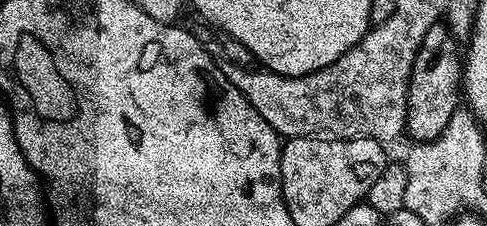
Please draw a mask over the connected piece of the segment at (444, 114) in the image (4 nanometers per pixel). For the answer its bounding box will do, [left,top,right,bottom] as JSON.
[406,23,464,142]

